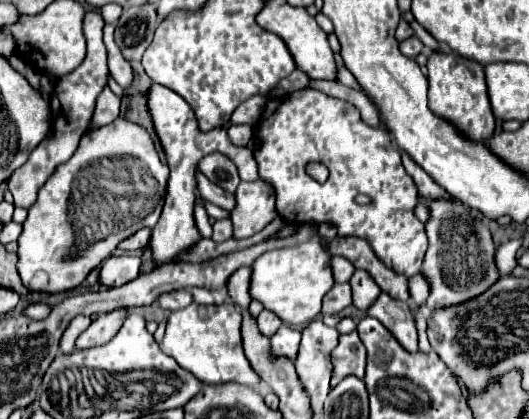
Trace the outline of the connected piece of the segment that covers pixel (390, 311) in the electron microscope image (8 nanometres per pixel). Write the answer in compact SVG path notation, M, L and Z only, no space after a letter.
M380 294L374 306L368 308L368 314L380 320L390 330L390 334L394 334L400 346L404 346L406 352L418 350L418 332L416 332L414 316L406 302L398 302L388 294Z

